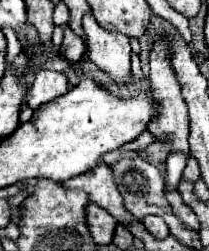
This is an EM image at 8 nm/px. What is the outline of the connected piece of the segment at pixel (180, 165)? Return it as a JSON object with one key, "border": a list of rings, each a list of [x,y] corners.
{"border":[[[178,151],[174,155],[168,155],[168,169],[166,169],[166,187],[170,189],[176,189],[178,183],[180,183],[180,177],[182,177],[182,171],[186,167],[186,161],[188,161],[188,155],[180,155]]]}

